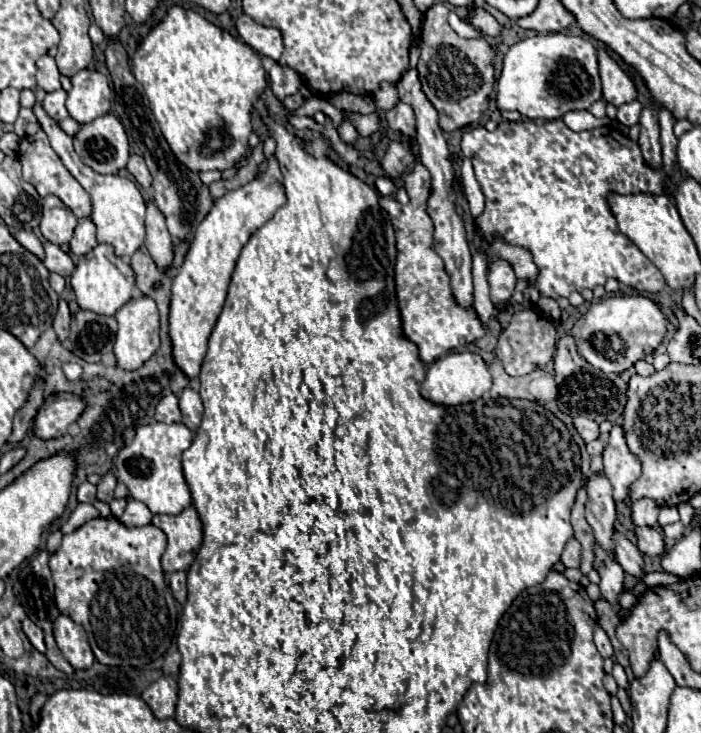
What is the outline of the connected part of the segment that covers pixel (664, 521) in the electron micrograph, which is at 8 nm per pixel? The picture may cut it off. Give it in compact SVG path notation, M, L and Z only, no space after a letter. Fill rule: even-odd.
M667 506L667 508L661 508L661 514L659 514L659 524L661 526L667 526L667 524L673 524L679 520L679 512L675 506Z

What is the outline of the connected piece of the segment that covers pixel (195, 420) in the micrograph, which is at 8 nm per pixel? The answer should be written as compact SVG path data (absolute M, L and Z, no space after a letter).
M185 388L183 394L179 396L179 408L183 414L183 424L195 432L199 422L201 422L201 414L203 414L203 404L197 392L193 392L191 388Z

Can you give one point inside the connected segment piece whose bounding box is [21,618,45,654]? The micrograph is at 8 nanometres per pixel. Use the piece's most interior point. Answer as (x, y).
(34, 633)

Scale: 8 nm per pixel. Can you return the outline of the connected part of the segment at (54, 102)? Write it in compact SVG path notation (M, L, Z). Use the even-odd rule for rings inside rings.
M55 90L55 92L49 92L43 100L43 108L45 112L55 118L55 120L63 120L69 116L67 108L65 108L65 98L67 98L67 92L65 90Z

